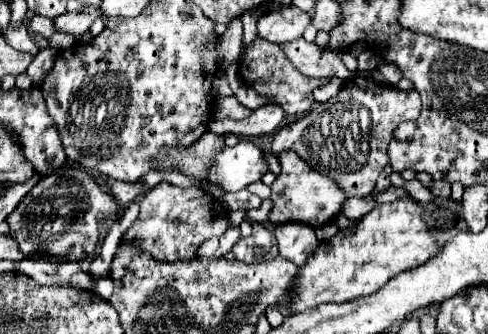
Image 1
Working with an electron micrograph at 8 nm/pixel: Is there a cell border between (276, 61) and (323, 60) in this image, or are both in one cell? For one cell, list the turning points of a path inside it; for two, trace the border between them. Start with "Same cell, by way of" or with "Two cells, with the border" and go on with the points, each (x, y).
Two cells, with the border (279, 44), (280, 50), (285, 54), (285, 57), (290, 59), (291, 63), (303, 75), (315, 79), (332, 78)

